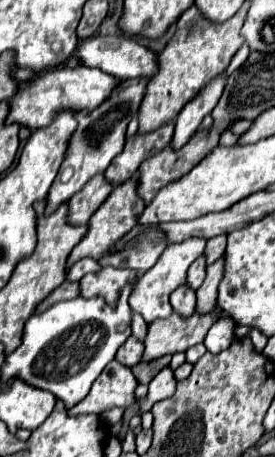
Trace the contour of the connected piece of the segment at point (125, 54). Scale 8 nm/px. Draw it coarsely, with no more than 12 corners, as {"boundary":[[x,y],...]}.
{"boundary":[[96,35],[80,65],[116,79],[152,77],[158,55],[134,39]]}

